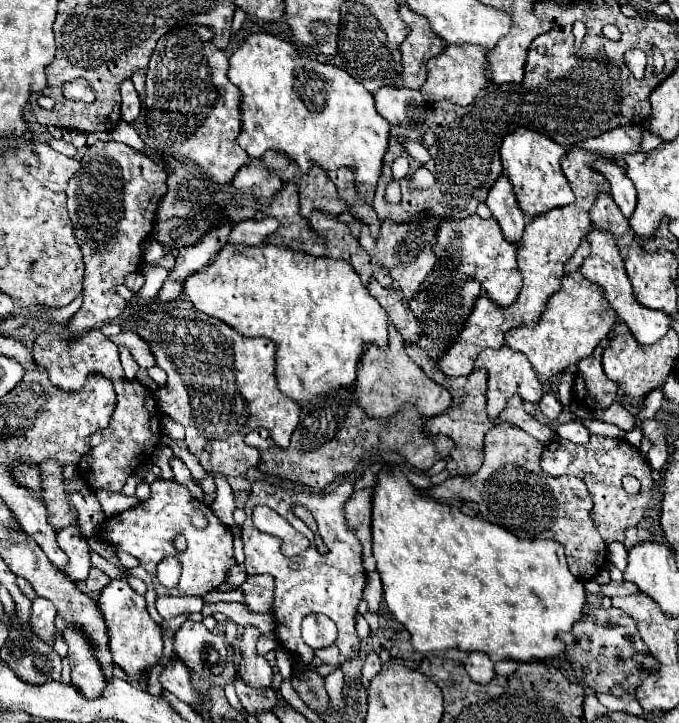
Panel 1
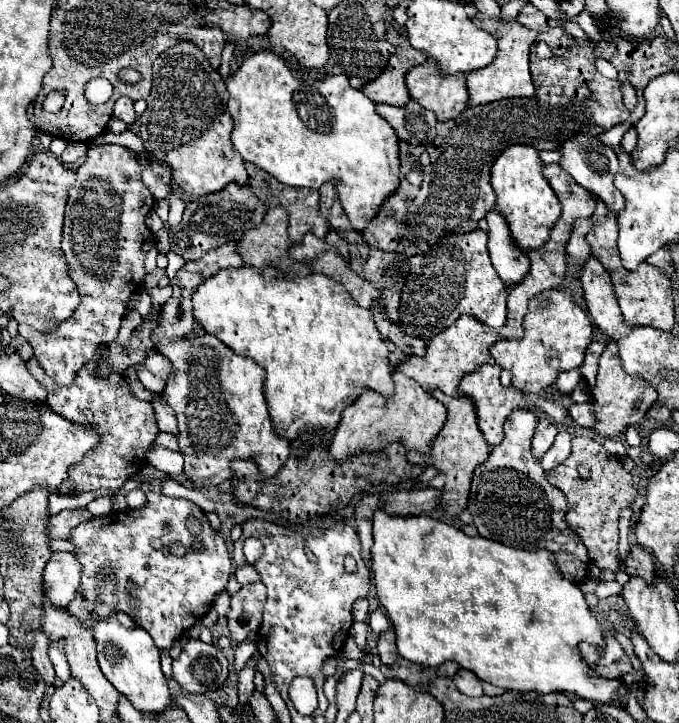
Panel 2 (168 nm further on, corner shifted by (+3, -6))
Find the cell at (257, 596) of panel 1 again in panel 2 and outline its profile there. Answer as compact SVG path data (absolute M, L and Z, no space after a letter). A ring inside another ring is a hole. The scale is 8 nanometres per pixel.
M263 582L245 584L237 594L231 596L231 610L227 614L229 636L233 644L243 642L251 632L259 630L263 604L265 604Z

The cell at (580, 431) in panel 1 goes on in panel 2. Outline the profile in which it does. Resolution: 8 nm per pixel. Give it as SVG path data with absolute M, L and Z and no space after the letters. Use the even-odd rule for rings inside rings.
M561 430L557 434L555 444L551 446L551 450L547 450L545 456L541 458L541 468L545 472L551 472L557 464L561 464L569 456L569 452L571 452L571 434L565 432L565 430Z

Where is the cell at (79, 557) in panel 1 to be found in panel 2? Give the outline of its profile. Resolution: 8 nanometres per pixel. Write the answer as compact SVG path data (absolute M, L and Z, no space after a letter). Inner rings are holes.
M55 552L43 570L43 590L55 608L65 608L79 588L79 560L69 552Z

